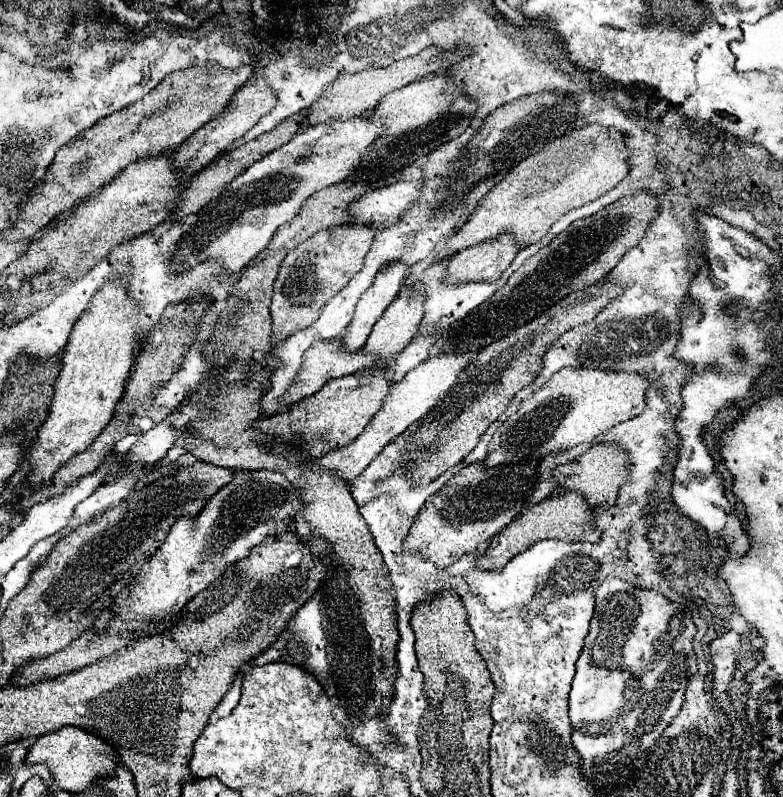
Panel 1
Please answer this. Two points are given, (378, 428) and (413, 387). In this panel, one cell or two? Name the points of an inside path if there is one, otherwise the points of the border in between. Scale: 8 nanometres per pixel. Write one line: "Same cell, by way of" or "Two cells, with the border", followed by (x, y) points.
Same cell, by way of (402, 415)

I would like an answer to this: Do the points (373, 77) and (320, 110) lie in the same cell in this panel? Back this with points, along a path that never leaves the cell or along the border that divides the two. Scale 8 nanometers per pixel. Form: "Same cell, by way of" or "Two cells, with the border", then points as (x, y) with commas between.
Same cell, by way of (329, 106)

